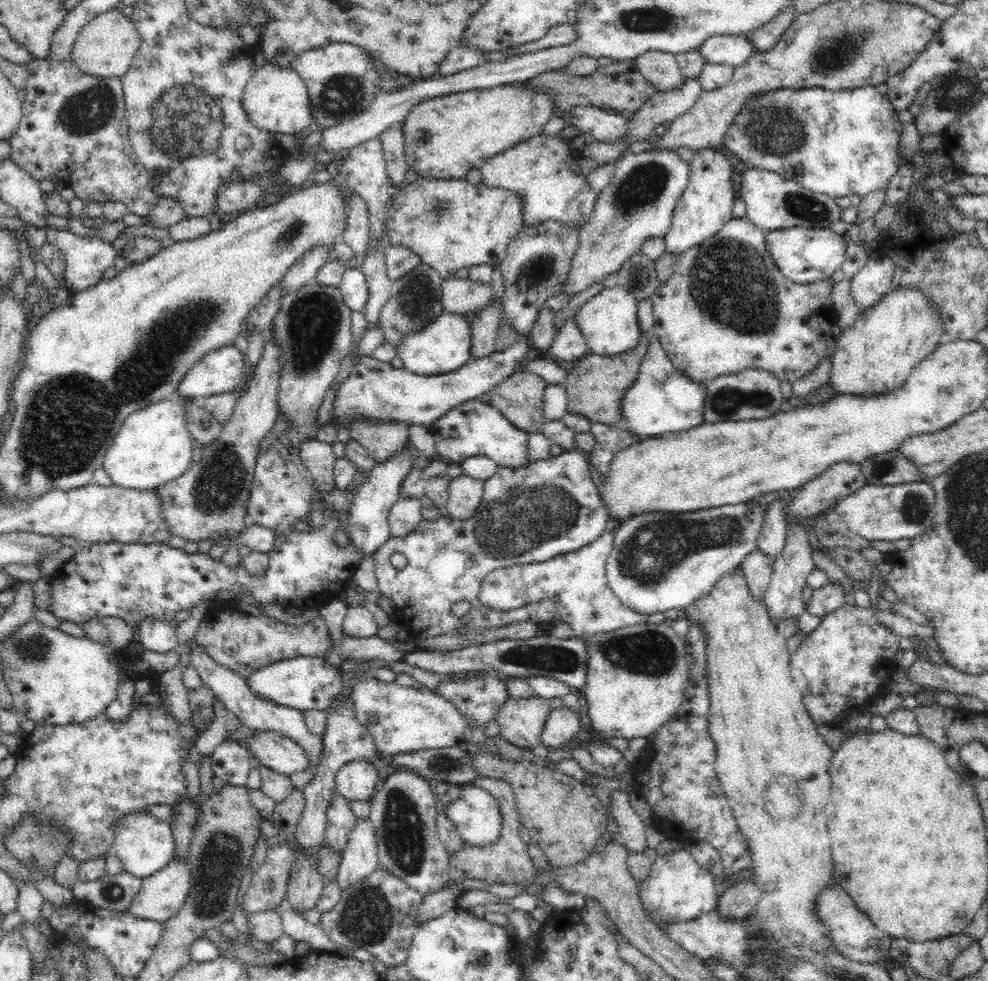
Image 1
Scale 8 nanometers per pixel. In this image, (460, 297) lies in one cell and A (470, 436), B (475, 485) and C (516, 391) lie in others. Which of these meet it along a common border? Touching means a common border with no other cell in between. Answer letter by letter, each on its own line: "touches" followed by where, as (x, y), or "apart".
A: apart
B: apart
C: apart

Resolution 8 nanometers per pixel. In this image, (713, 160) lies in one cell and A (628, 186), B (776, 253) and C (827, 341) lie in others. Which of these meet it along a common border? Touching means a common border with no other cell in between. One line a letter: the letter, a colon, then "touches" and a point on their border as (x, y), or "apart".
A: touches (677, 199)
B: apart
C: touches (708, 238)

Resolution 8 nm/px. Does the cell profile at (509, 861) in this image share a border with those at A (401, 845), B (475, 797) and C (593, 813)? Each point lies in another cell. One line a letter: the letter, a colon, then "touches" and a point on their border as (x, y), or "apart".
A: touches (448, 869)
B: touches (500, 814)
C: touches (513, 791)

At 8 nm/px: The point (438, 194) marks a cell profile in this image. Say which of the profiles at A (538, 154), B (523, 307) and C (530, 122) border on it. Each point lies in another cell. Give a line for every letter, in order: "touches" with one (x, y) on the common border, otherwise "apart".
A: touches (509, 191)
B: touches (508, 244)
C: touches (441, 178)

